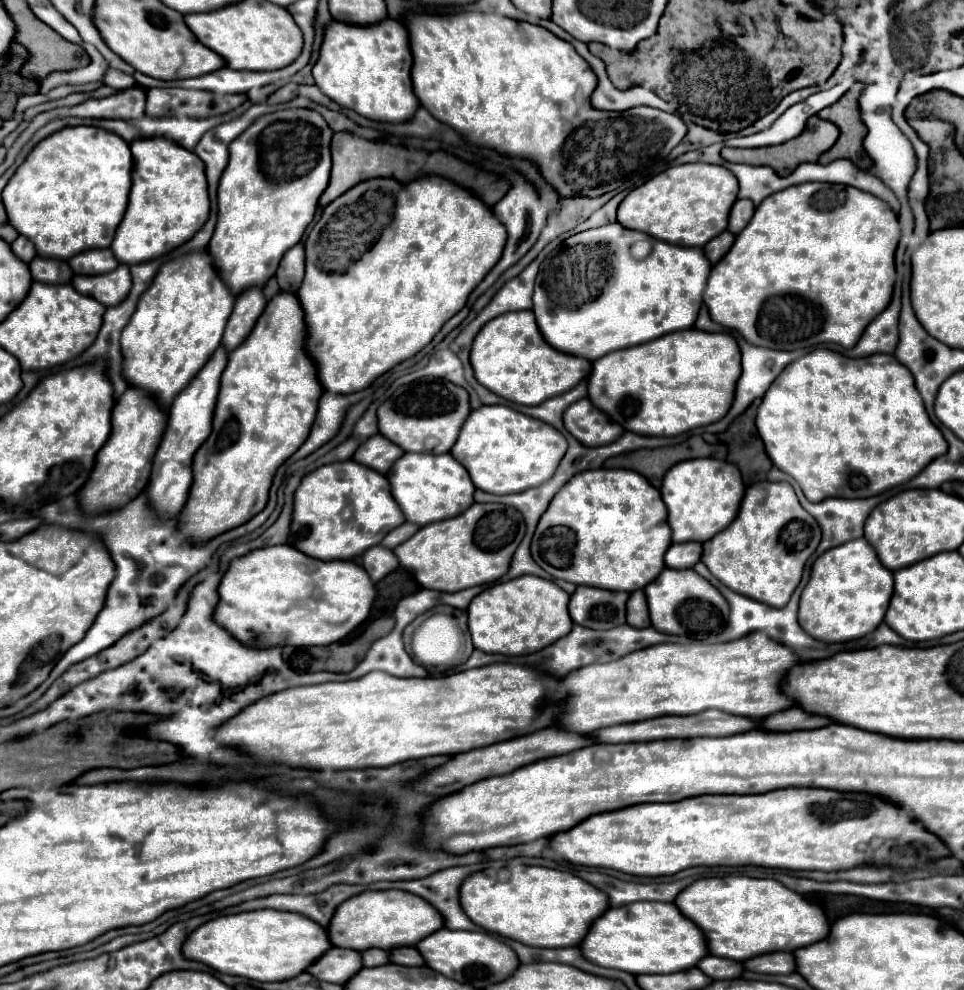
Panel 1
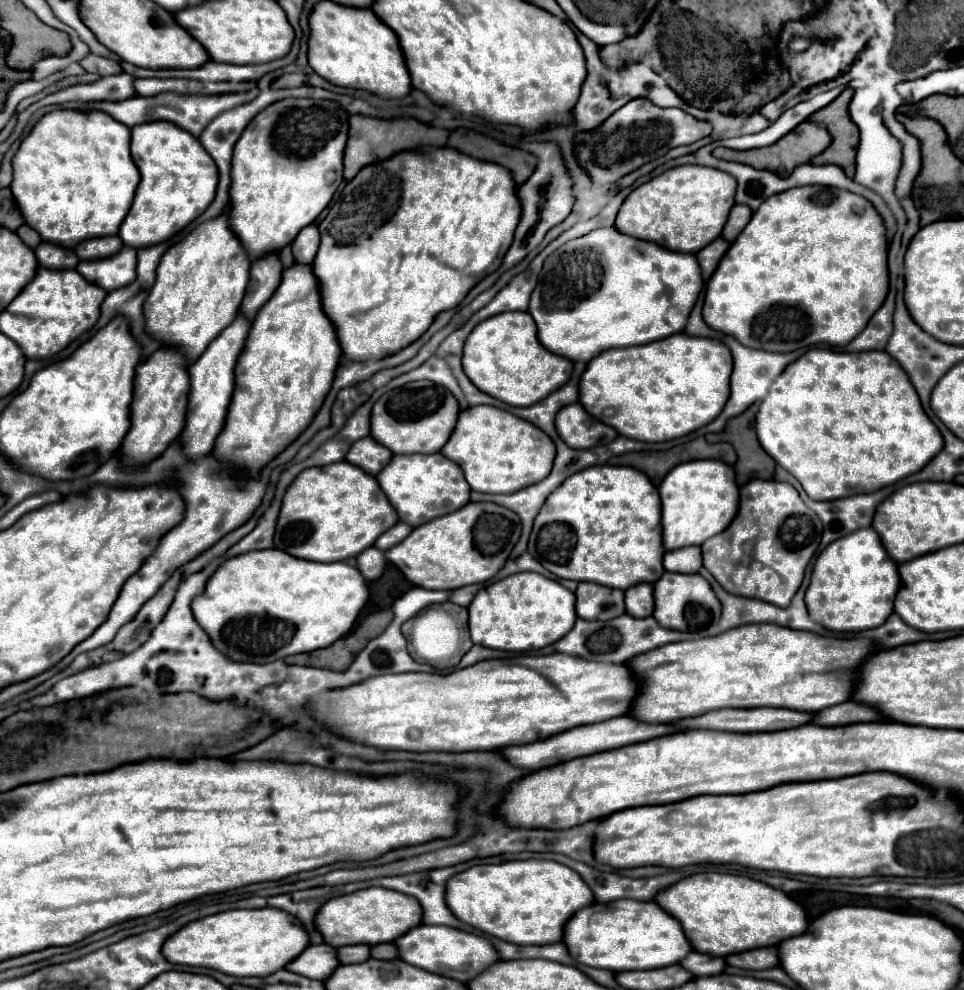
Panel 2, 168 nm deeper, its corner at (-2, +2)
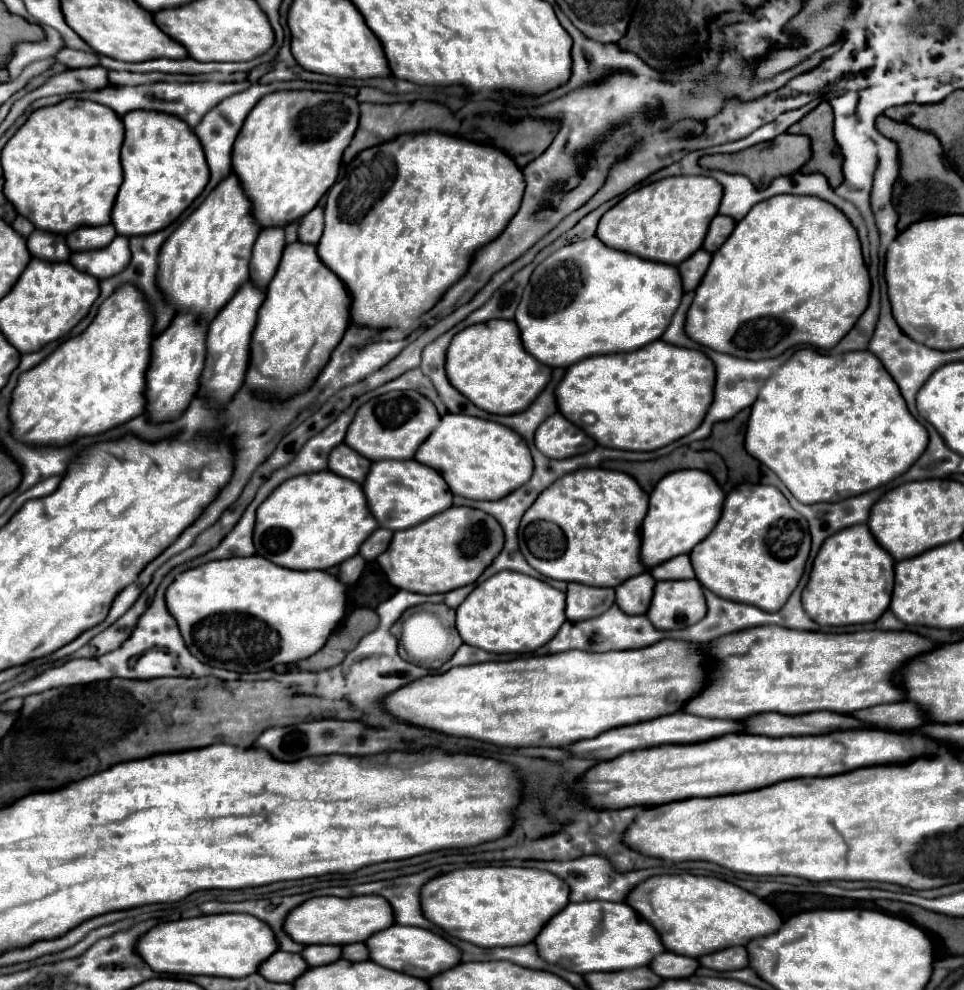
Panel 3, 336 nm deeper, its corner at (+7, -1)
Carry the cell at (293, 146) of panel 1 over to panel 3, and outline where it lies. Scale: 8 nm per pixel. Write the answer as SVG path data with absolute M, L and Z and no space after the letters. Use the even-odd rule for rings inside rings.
M287 90L263 96L259 104L249 112L245 124L235 140L231 154L231 168L239 178L245 196L251 202L251 214L255 222L265 228L285 228L293 220L311 212L321 196L335 184L343 150L349 146L357 130L357 100L347 94L327 94L309 90Z

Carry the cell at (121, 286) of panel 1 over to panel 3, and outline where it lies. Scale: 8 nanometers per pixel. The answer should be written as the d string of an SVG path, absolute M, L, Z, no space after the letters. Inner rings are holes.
M117 236L109 248L101 248L101 252L73 252L71 254L71 264L85 272L95 276L97 280L107 280L127 268L131 260L129 252L129 242L125 236Z

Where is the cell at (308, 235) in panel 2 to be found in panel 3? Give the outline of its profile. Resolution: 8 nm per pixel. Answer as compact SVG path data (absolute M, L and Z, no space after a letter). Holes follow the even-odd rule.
M317 206L313 208L313 212L309 212L297 230L297 240L303 244L317 244L317 240L321 238L321 228L323 228L323 208Z

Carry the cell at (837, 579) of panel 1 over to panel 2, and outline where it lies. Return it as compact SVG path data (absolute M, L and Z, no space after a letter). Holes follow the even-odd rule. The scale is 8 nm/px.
M858 529L858 533L850 533L834 543L830 543L816 559L812 581L806 591L806 605L810 617L830 631L850 631L850 629L868 629L882 625L894 609L894 597L900 587L898 565L886 557L886 549L882 549L882 541L878 541L878 533L874 529Z

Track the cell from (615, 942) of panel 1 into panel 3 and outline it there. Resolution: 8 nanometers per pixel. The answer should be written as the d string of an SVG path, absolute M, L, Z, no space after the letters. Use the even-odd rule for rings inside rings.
M579 902L579 904L567 904L537 936L537 948L541 948L541 958L545 958L551 964L559 964L571 972L577 974L589 974L589 972L617 972L617 970L631 970L639 966L649 966L659 954L667 952L659 932L641 918L629 904L625 902Z

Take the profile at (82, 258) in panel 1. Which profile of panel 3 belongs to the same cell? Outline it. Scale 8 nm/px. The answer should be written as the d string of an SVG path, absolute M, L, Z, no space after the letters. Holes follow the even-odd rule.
M101 226L101 228L79 228L77 232L71 232L67 236L67 246L73 252L87 252L87 250L101 250L111 244L111 240L117 234L113 232L113 226Z

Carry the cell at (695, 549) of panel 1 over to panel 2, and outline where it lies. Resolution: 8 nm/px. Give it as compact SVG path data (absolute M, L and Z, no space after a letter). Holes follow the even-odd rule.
M682 547L664 555L664 569L672 573L698 573L702 567L700 547Z

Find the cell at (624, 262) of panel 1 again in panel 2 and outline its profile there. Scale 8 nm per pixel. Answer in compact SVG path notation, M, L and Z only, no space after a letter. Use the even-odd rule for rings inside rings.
M602 227L568 241L544 261L538 285L530 297L528 313L538 325L538 341L550 353L588 363L606 349L646 345L684 331L700 289L702 275L694 255L668 251L660 245L622 235L614 227Z

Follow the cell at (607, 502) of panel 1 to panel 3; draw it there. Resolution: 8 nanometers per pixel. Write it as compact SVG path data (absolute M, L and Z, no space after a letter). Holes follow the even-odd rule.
M581 468L553 482L525 512L519 528L519 544L525 560L543 576L587 586L617 588L625 580L647 572L641 562L641 524L647 514L649 496L625 472L603 468Z

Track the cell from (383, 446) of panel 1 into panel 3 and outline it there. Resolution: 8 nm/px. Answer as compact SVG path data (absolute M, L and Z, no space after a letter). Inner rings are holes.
M339 444L329 454L329 468L331 468L331 472L361 484L371 468L371 460L367 460L365 456L361 456L347 444Z

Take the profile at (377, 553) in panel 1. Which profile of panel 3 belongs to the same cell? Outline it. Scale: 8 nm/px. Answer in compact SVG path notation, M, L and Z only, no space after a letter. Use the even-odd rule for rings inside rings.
M353 556L353 558L349 558L349 560L345 560L341 566L339 566L339 580L343 580L347 586L353 586L359 578L361 578L361 574L363 574L363 568L365 568L365 560L363 560L363 556Z

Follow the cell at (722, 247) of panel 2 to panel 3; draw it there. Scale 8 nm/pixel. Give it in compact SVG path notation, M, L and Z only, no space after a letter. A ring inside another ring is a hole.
M699 248L691 258L687 258L685 262L681 262L677 268L681 272L681 280L683 280L683 288L685 292L695 290L701 282L701 278L705 276L707 268L711 262L711 252L707 252L705 248Z

